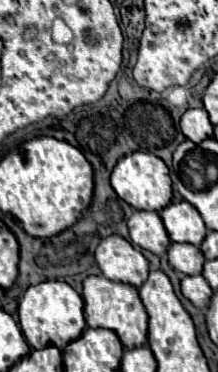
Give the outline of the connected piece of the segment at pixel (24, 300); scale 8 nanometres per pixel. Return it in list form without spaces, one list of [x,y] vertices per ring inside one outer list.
[[[45,281],[31,285],[19,299],[19,325],[33,349],[43,349],[47,345],[65,349],[65,345],[75,341],[87,327],[83,319],[83,299],[71,285],[63,281]]]

